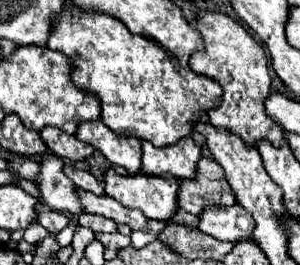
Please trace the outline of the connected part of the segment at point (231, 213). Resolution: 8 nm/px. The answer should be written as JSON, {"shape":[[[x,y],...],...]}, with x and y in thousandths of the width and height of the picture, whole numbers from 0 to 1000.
{"shape":[[[783,770],[770,785],[757,777],[703,777],[690,792],[677,792],[677,808],[663,815],[663,868],[723,898],[723,906],[750,906],[750,913],[797,913],[797,906],[823,906],[837,891],[850,860],[850,838],[837,823],[837,808],[823,808],[810,792],[810,777]]]}

